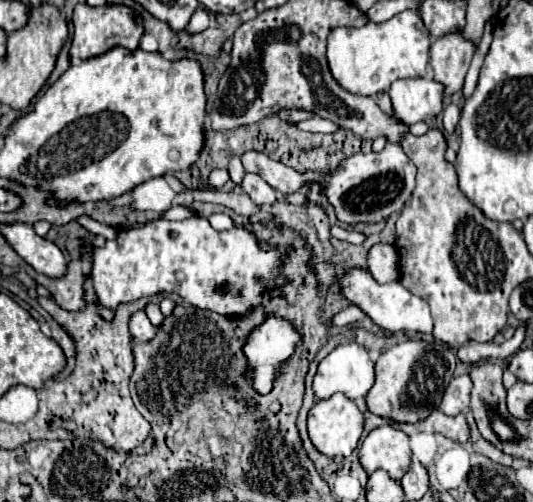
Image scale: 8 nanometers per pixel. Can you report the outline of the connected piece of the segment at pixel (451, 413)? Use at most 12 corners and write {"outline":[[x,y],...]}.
{"outline":[[454,377],[444,391],[440,411],[456,417],[470,405],[472,381]]}

